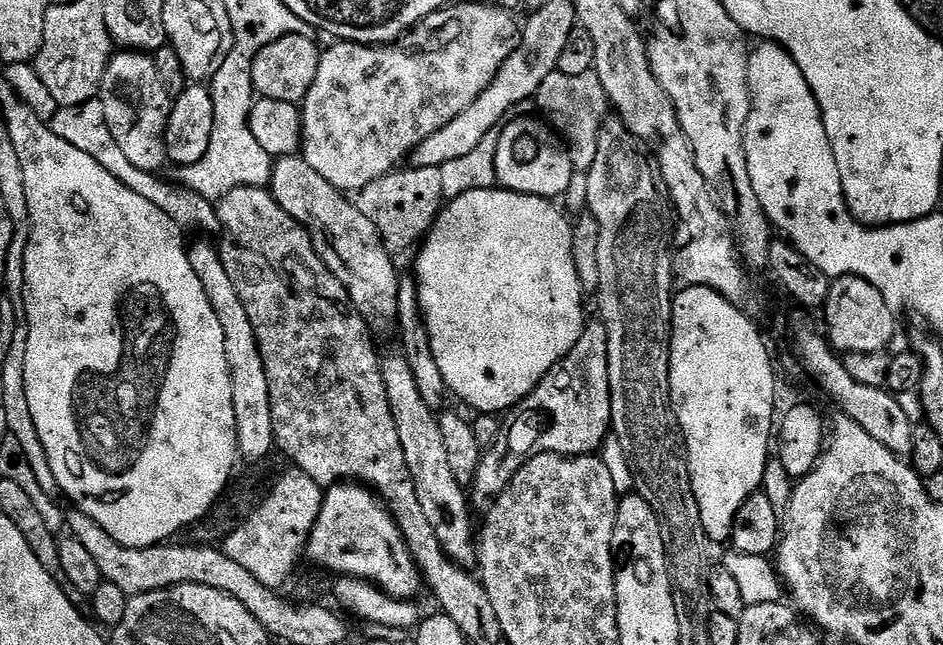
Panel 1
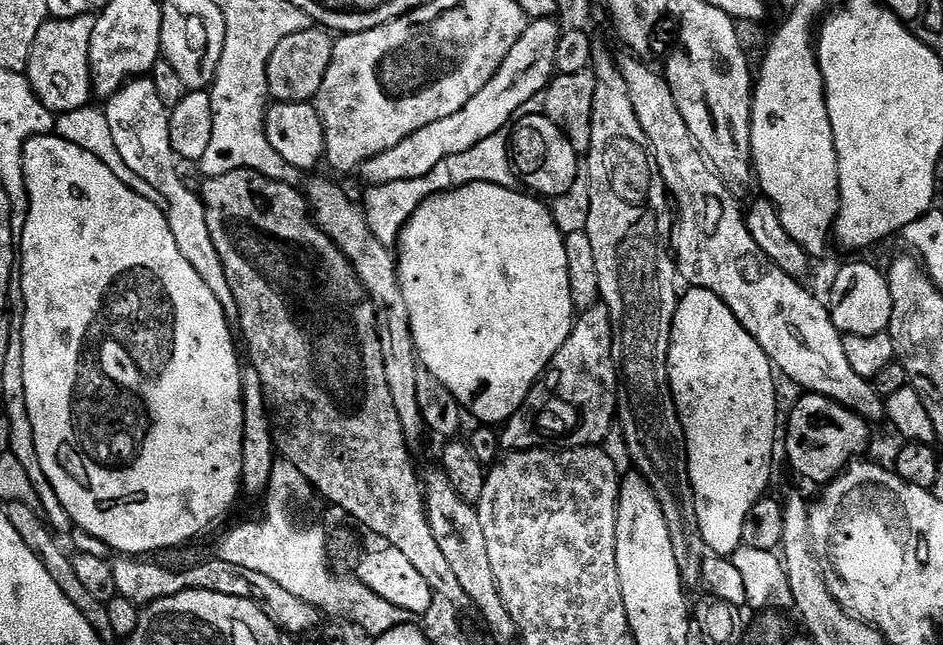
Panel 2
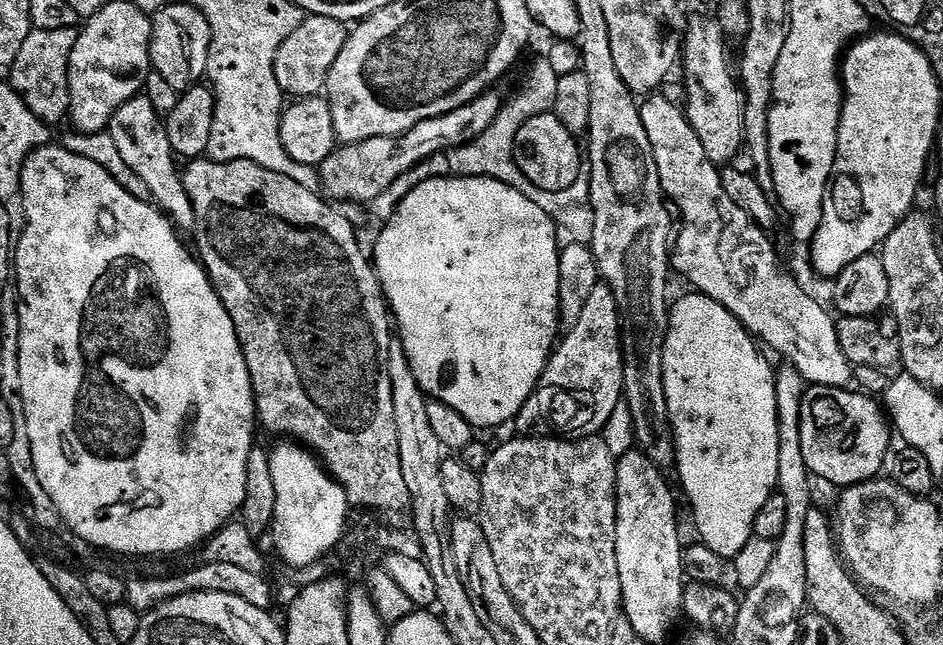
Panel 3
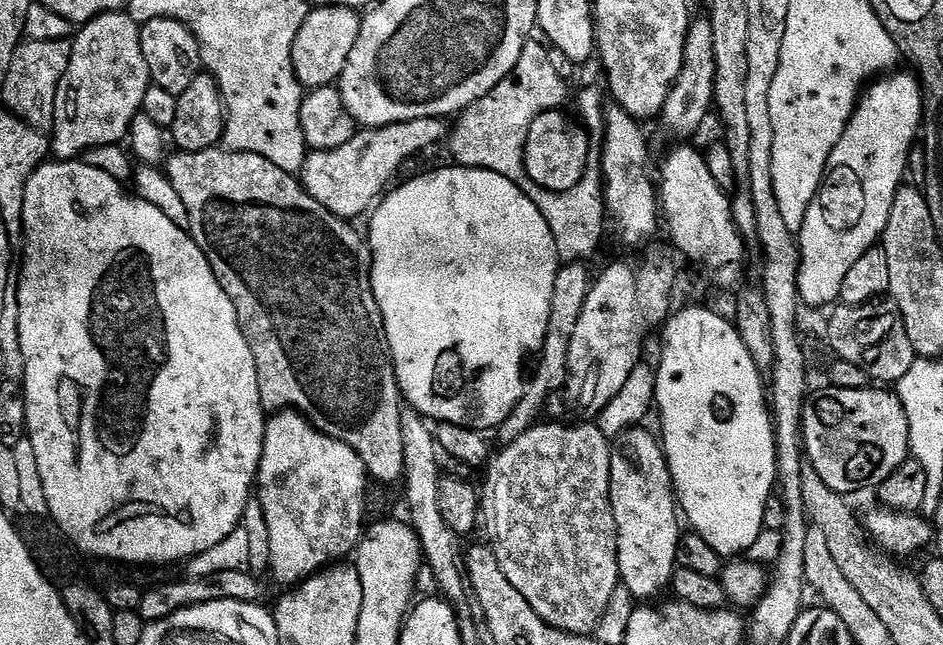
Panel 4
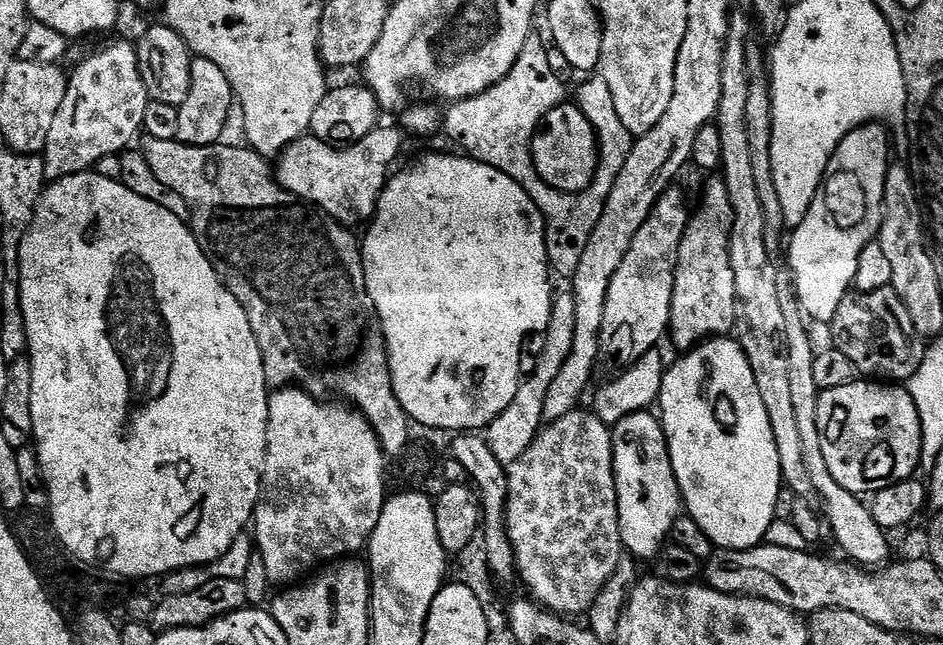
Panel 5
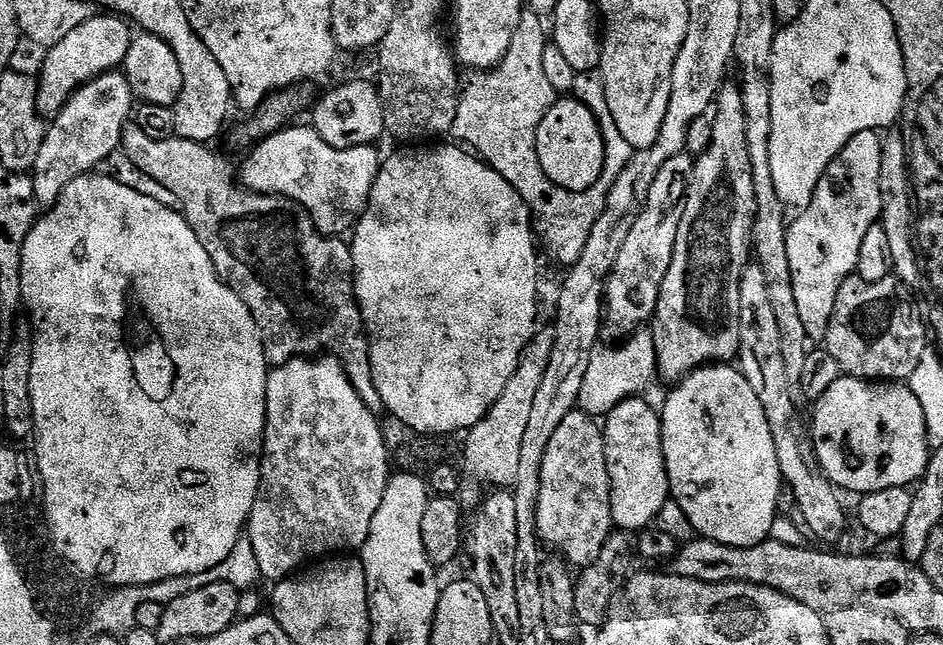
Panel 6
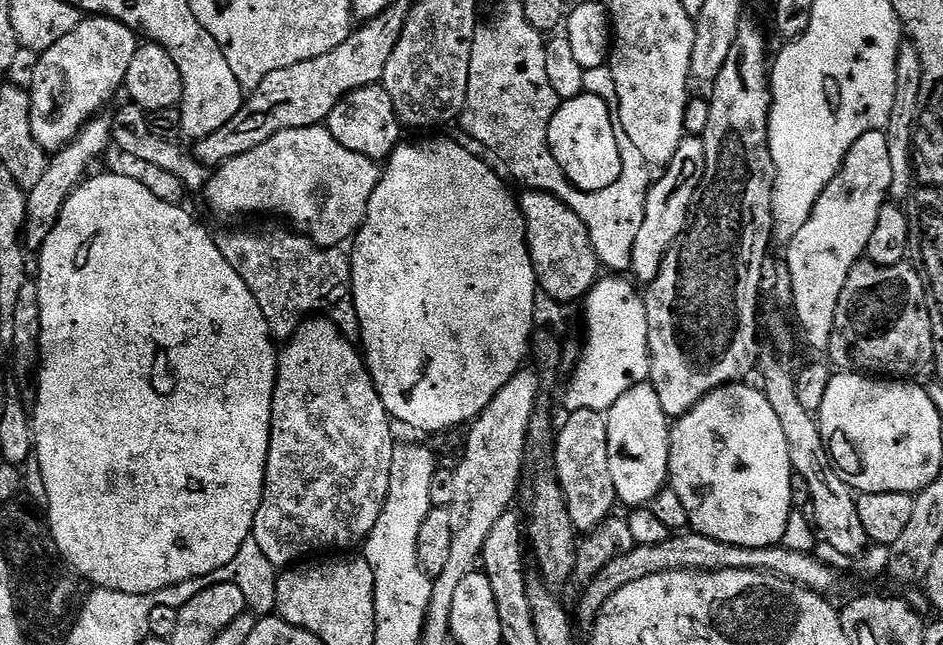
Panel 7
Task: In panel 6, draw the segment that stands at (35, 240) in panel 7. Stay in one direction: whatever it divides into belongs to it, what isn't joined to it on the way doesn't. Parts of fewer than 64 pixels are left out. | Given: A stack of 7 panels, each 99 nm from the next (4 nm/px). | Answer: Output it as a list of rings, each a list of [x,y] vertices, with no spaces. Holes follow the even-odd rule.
[[[113,70],[111,72],[105,72],[104,75],[94,78],[89,84],[84,84],[77,92],[68,100],[63,111],[59,113],[52,121],[47,125],[44,141],[42,142],[42,150],[38,150],[38,162],[36,167],[32,169],[30,175],[34,182],[34,192],[36,194],[37,205],[51,206],[60,201],[60,196],[66,190],[66,186],[70,186],[70,182],[74,182],[79,176],[87,176],[95,173],[97,166],[104,161],[110,160],[111,156],[121,147],[124,138],[124,129],[128,127],[130,121],[134,116],[134,97],[132,94],[132,87],[127,77],[124,76],[123,71]]]

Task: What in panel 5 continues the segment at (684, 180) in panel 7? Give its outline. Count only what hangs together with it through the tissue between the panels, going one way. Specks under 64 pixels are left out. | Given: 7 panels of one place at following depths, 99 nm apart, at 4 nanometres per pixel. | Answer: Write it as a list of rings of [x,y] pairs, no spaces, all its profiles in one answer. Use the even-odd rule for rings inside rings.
[[[679,187],[668,188],[660,196],[660,201],[652,208],[652,212],[642,222],[642,230],[634,234],[634,242],[622,258],[622,266],[610,278],[610,288],[606,290],[606,300],[602,310],[602,330],[600,331],[600,354],[606,361],[619,366],[631,366],[644,357],[647,352],[657,347],[660,339],[665,339],[672,323],[672,295],[674,294],[674,278],[676,277],[676,255],[680,249],[682,238],[688,229],[690,208],[684,205],[684,196]]]

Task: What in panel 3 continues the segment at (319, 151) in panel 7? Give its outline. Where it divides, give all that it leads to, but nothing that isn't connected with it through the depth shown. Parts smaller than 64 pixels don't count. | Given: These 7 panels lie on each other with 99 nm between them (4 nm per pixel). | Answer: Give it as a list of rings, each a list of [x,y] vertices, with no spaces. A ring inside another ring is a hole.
[[[489,90],[450,114],[418,122],[418,126],[414,126],[409,132],[403,132],[401,136],[370,138],[366,142],[337,147],[336,151],[330,154],[330,158],[326,158],[326,162],[318,168],[323,191],[333,201],[340,200],[336,202],[367,205],[388,186],[393,186],[400,175],[406,174],[435,152],[447,153],[460,144],[468,144],[478,138],[492,125],[501,107],[502,96],[500,100],[496,90]]]

